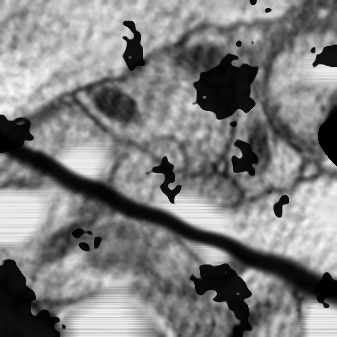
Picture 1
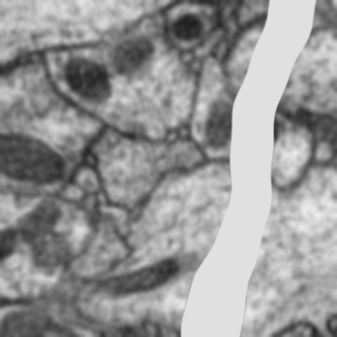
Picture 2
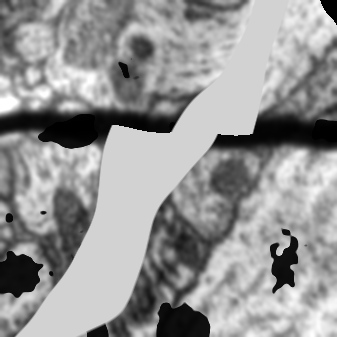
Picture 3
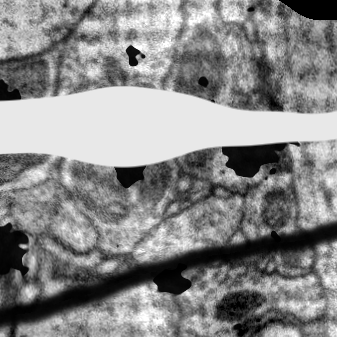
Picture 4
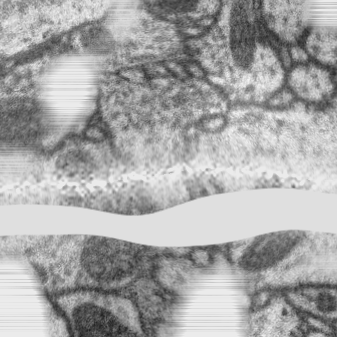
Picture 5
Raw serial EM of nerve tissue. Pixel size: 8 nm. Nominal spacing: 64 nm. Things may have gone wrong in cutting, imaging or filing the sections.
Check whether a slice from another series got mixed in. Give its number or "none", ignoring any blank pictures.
none

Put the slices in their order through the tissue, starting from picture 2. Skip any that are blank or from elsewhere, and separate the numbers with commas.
2, 1, 4, 5, 3

